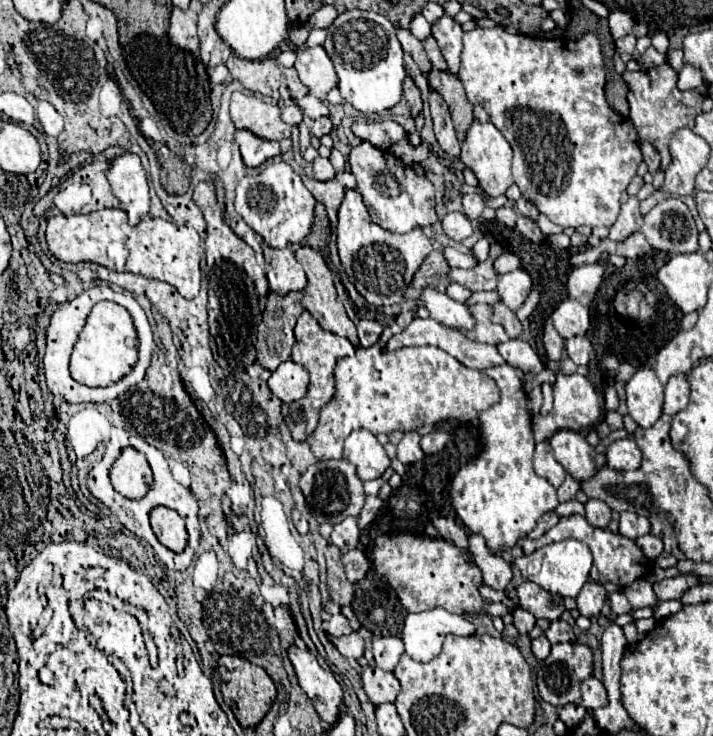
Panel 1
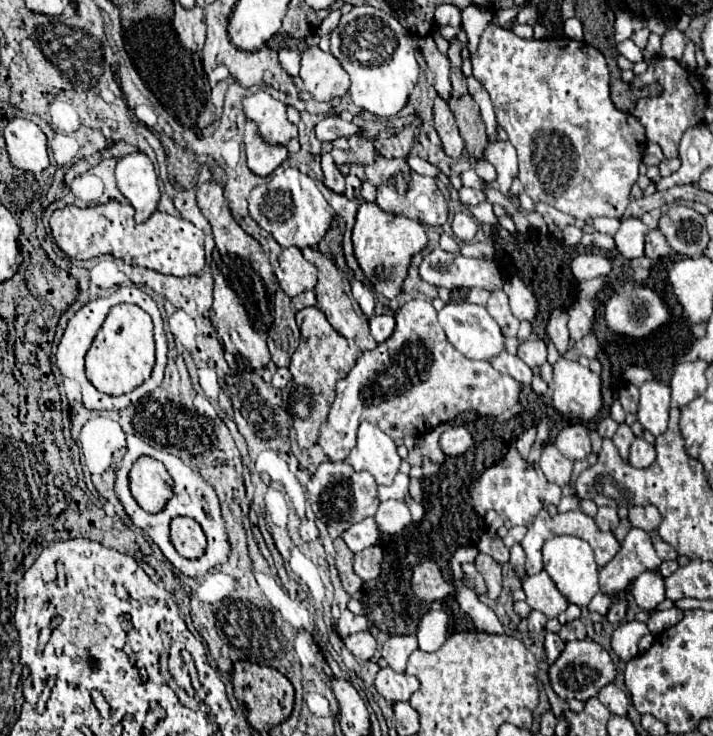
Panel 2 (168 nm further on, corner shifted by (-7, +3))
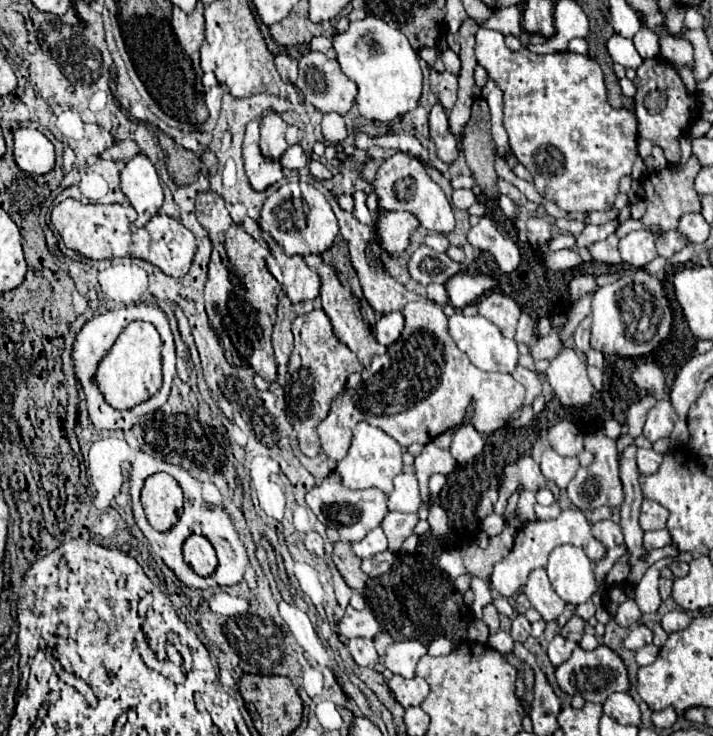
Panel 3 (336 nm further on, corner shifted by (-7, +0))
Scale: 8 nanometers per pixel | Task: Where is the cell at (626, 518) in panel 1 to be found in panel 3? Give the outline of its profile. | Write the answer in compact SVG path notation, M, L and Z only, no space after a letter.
M643 500L641 506L641 516L639 516L639 524L643 530L661 530L665 528L669 518L669 510L663 508L661 504L653 502L653 500Z

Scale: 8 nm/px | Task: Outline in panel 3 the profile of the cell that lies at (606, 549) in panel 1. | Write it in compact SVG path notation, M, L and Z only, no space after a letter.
M569 508L569 510L563 510L557 520L547 520L547 522L545 520L535 520L535 522L523 524L523 530L519 528L511 552L501 562L497 562L493 566L493 574L491 574L493 588L497 588L497 592L501 596L509 598L511 594L515 594L517 590L521 590L525 586L527 576L529 576L531 570L547 566L547 558L549 558L551 550L561 546L561 544L573 544L573 546L581 548L589 556L589 560L593 560L593 562L597 562L605 556L605 548L601 546L601 542L597 542L593 538L591 526L585 520L583 512L577 510L577 508Z

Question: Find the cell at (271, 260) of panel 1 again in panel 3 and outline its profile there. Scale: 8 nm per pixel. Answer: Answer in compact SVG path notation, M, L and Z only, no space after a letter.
M277 245L271 251L276 264L268 270L281 284L284 292L291 298L293 304L301 300L313 300L319 296L319 276L317 272L309 270L302 256L295 255L287 258L283 269L277 261Z

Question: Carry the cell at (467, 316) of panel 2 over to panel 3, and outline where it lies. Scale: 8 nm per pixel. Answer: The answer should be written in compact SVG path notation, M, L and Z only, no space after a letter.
M455 312L449 318L449 334L453 336L457 348L461 352L465 352L469 356L469 360L479 370L485 370L485 372L507 372L507 374L511 374L515 370L517 360L519 360L519 350L517 350L515 340L505 338L499 332L499 328L493 322L485 320L483 316L463 316L461 312Z

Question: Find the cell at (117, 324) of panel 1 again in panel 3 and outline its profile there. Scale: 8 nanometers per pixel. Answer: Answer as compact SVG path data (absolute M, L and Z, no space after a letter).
M133 322L117 338L117 344L109 350L105 360L101 360L97 370L97 384L105 400L115 410L131 410L137 404L155 396L161 388L161 340L157 330L149 322Z

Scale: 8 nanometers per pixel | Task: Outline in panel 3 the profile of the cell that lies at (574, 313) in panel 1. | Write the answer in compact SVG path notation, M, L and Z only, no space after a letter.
M589 316L575 328L575 332L573 332L573 340L575 340L575 348L579 350L579 352L589 352L591 350L591 346L589 346L589 336L591 336L591 320L589 320Z

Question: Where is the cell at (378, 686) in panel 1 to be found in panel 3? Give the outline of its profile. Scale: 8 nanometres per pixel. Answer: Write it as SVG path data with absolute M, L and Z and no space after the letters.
M393 676L393 680L389 682L389 688L391 688L395 700L399 704L403 704L405 708L419 706L427 698L427 694L431 692L431 686L427 684L427 680L423 680L419 676L415 676L411 680L405 680L401 676Z

